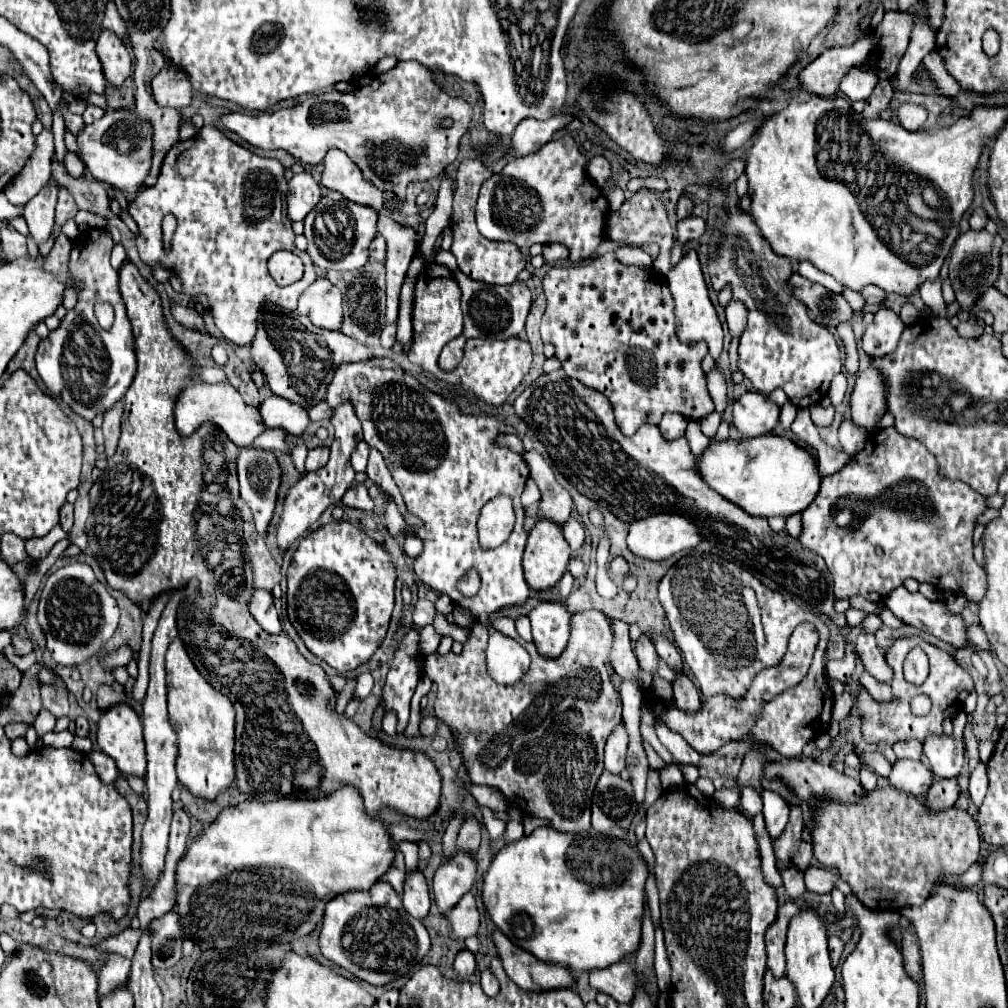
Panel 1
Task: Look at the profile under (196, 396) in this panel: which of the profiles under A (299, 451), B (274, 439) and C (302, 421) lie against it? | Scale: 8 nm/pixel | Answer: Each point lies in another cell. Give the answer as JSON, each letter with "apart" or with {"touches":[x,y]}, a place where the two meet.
{"A":"apart","B":{"touches":[258,436]},"C":{"touches":[261,418]}}

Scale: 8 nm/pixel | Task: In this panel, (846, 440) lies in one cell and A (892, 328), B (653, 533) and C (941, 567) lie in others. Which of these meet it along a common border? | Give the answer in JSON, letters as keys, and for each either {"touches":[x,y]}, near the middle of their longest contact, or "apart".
{"A":"apart","B":"apart","C":{"touches":[863,445]}}

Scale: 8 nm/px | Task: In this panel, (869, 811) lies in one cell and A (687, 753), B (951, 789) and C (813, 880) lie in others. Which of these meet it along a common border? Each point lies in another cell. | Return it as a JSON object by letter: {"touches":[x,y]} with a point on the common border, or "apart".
{"A":"apart","B":{"touches":[936,809]},"C":{"touches":[839,874]}}

